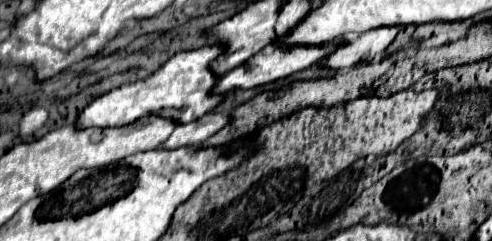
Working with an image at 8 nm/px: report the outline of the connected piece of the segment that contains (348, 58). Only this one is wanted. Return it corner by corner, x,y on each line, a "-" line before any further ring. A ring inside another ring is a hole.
389,25
383,29
371,29
369,33
361,33
359,37
347,41
343,47
333,51
323,63
331,69
343,69
343,67
351,67
353,63
363,61
363,59
371,61
375,55
379,55
393,43
393,39
397,37
399,31
401,31
401,27

